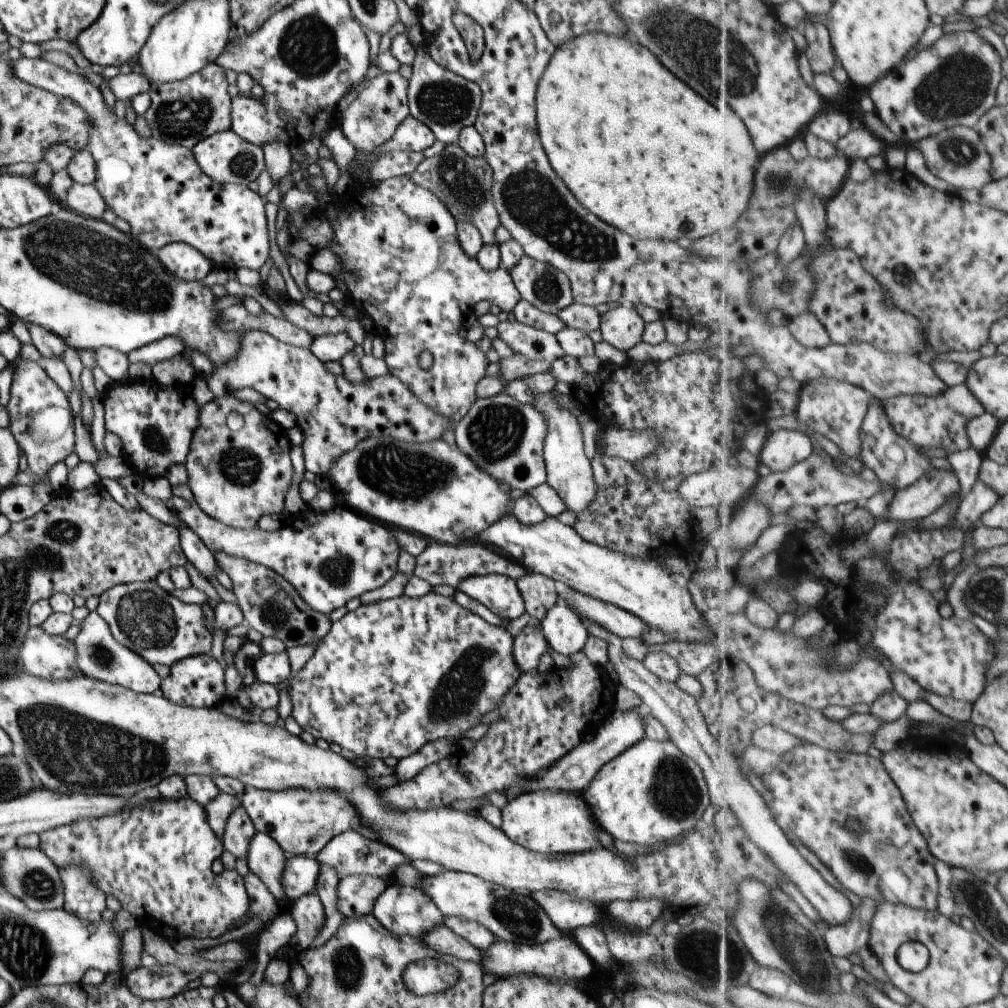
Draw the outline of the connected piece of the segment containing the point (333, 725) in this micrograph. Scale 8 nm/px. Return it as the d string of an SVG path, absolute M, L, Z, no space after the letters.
M434 591L416 598L402 595L376 604L361 604L356 610L348 611L344 617L332 623L330 632L316 646L314 655L300 671L291 676L292 680L288 686L288 696L292 702L291 715L303 730L310 732L315 739L324 738L330 744L332 742L338 744L356 755L362 754L380 760L390 757L396 760L403 759L417 753L425 744L435 740L451 740L457 743L466 731L481 724L484 714L498 708L508 690L522 676L512 656L513 642L513 636L504 627L488 624L477 614L462 608L453 597L445 597Z

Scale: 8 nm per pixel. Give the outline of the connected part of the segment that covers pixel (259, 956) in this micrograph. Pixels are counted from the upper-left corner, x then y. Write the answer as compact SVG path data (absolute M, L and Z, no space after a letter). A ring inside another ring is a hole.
M289 910L282 911L259 932L253 949L253 959L257 964L249 982L260 984L263 981L267 964L275 958L275 953L280 948L290 943L294 932L296 932L296 922Z

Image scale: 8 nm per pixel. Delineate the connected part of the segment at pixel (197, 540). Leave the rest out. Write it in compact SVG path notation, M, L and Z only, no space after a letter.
M190 527L180 528L180 546L186 555L187 562L192 564L200 575L210 581L216 578L218 566L213 552Z

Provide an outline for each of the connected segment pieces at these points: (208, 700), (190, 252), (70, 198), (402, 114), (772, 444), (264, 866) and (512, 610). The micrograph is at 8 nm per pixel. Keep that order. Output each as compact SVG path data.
M210 654L189 656L172 664L170 674L162 679L160 694L174 704L194 708L212 708L227 700L224 686L225 667Z
M170 243L155 255L168 272L184 282L200 282L214 268L206 256L184 243Z
M72 183L68 189L64 205L86 218L96 220L101 220L108 208L95 185L78 183Z
M398 72L381 73L367 81L364 90L358 92L356 100L340 112L334 122L341 127L342 134L352 142L356 150L370 150L390 140L400 122L409 115L409 81Z
M778 429L769 436L766 448L758 462L767 465L772 472L789 471L814 454L812 437L796 430Z
M257 832L248 847L248 866L278 900L286 897L282 888L282 876L286 866L285 852L268 834Z
M484 574L484 576L470 576L458 584L458 591L464 592L481 602L498 618L512 621L526 613L524 598L516 581L501 574Z

